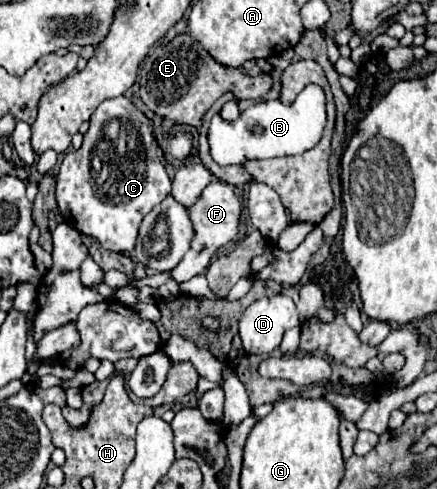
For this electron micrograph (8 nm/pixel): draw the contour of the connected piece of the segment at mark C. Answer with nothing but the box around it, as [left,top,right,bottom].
[56,96,170,252]

